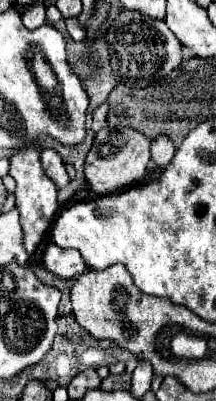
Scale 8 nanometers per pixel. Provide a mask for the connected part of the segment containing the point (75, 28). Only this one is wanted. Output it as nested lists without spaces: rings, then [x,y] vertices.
[[[69,18],[69,20],[65,20],[65,22],[67,22],[67,32],[69,32],[69,36],[71,36],[75,42],[81,42],[81,40],[85,38],[85,30],[77,24],[75,18]]]

